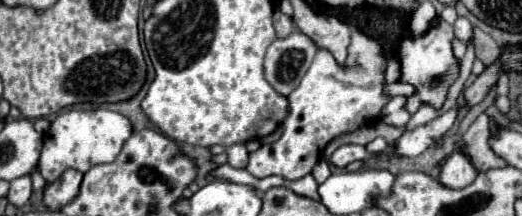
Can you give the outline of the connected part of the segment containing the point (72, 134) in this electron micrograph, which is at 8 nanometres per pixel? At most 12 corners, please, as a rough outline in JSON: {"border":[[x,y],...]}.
{"border":[[109,109],[63,111],[45,135],[37,171],[111,163],[131,137]]}

